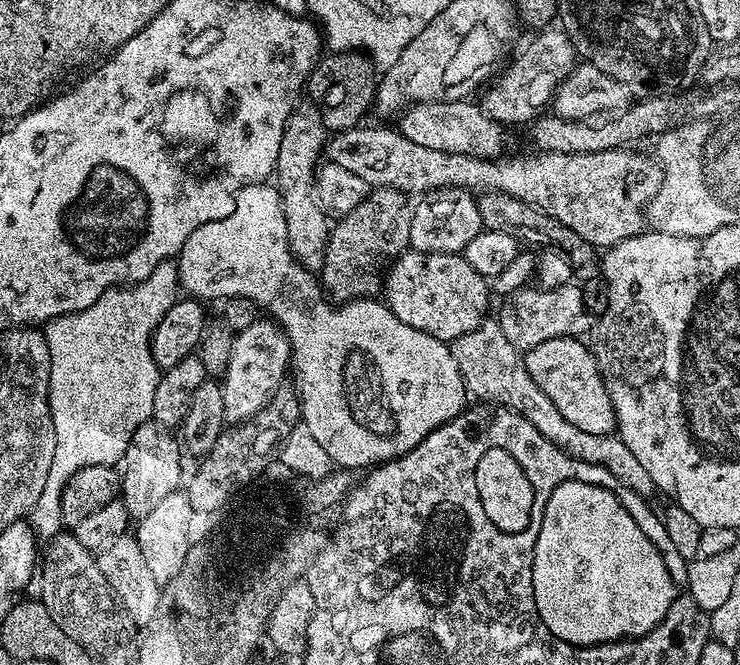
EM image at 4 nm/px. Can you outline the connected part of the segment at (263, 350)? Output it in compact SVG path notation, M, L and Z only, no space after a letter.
M257 318L246 330L235 333L230 350L230 366L222 377L224 390L224 418L228 422L248 420L285 383L284 375L289 375L292 348L283 328L268 318Z

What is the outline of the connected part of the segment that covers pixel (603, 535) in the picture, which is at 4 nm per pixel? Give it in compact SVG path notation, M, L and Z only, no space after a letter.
M573 480L558 485L546 502L532 559L532 585L544 627L555 639L580 647L645 636L664 621L678 595L678 585L670 578L662 554L642 534L638 522L630 518L626 506L610 490L602 490L602 486Z

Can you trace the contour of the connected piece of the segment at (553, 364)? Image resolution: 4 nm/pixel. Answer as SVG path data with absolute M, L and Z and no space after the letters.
M575 335L550 338L541 345L523 353L524 365L534 378L538 390L554 402L558 414L570 426L578 426L578 430L586 430L586 434L610 436L616 432L616 415L614 404L610 402L610 394L604 385L602 374L598 370L595 351L588 348Z

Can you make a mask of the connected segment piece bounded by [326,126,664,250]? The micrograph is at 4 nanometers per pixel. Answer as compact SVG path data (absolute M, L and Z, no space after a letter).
M364 127L335 133L327 141L326 156L331 163L358 174L372 188L393 188L409 194L433 192L436 188L480 188L481 193L508 194L562 222L562 226L586 238L596 250L613 248L618 242L645 231L648 203L658 194L664 177L651 155L643 156L627 147L582 154L546 152L483 160L464 154L446 154L446 150L430 150L418 142L410 142L395 127Z

